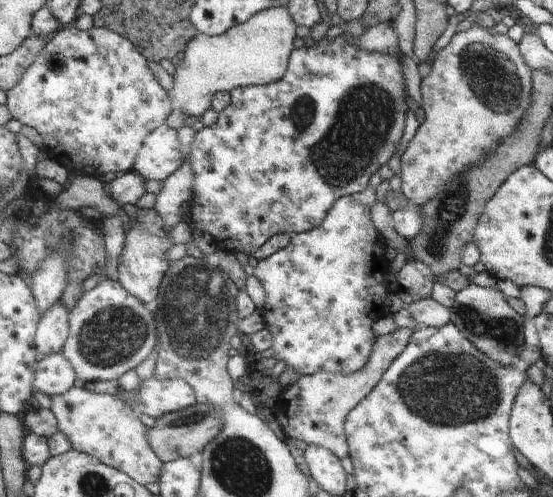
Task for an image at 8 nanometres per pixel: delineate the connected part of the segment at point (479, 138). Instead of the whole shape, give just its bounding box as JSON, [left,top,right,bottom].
[400,19,531,206]

